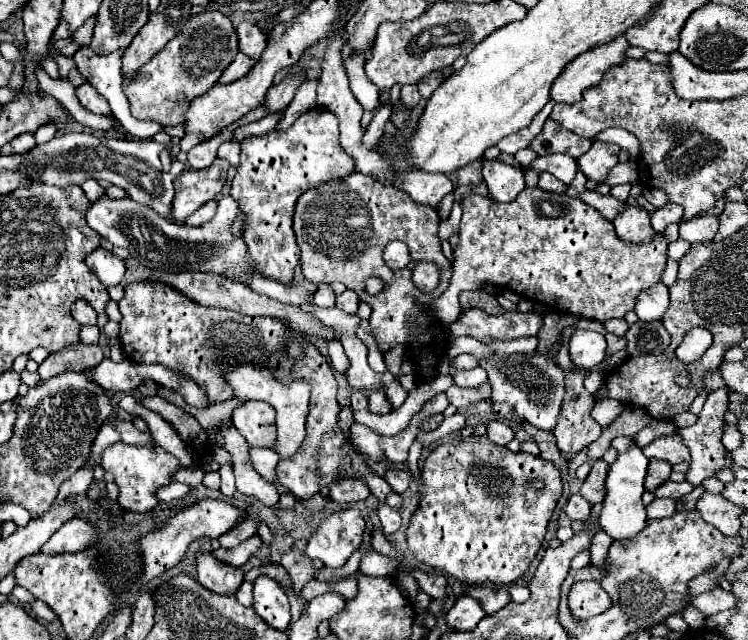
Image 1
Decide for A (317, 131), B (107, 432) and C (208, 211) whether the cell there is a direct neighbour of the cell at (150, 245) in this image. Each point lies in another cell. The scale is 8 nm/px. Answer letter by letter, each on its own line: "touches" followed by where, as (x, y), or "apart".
A: touches (259, 273)
B: apart
C: touches (204, 223)

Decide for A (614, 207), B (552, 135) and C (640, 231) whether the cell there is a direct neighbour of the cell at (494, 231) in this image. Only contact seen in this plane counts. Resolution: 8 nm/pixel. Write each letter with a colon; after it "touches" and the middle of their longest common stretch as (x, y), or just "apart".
A: touches (595, 209)
B: apart
C: touches (627, 242)

